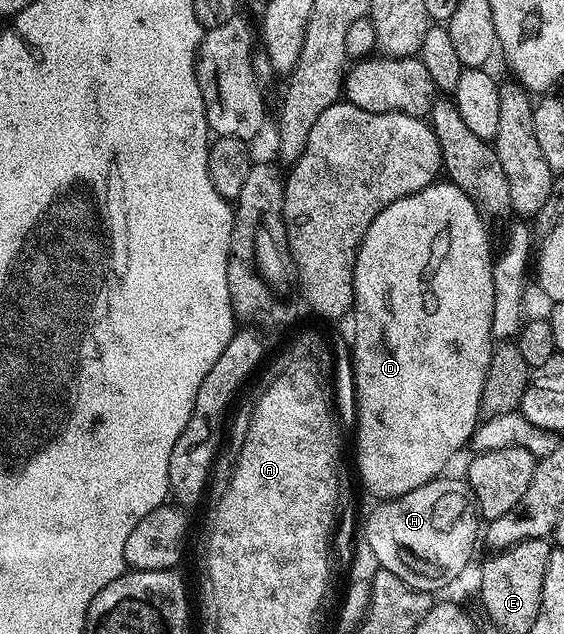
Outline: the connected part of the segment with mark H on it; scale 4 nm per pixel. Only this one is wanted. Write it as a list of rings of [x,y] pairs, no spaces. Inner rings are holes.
[[[462,477],[434,478],[413,492],[405,492],[400,498],[389,498],[378,503],[379,507],[367,518],[367,546],[378,565],[405,580],[415,590],[436,592],[443,590],[471,562],[475,550],[475,537],[481,534],[481,515],[475,502],[475,493]]]

